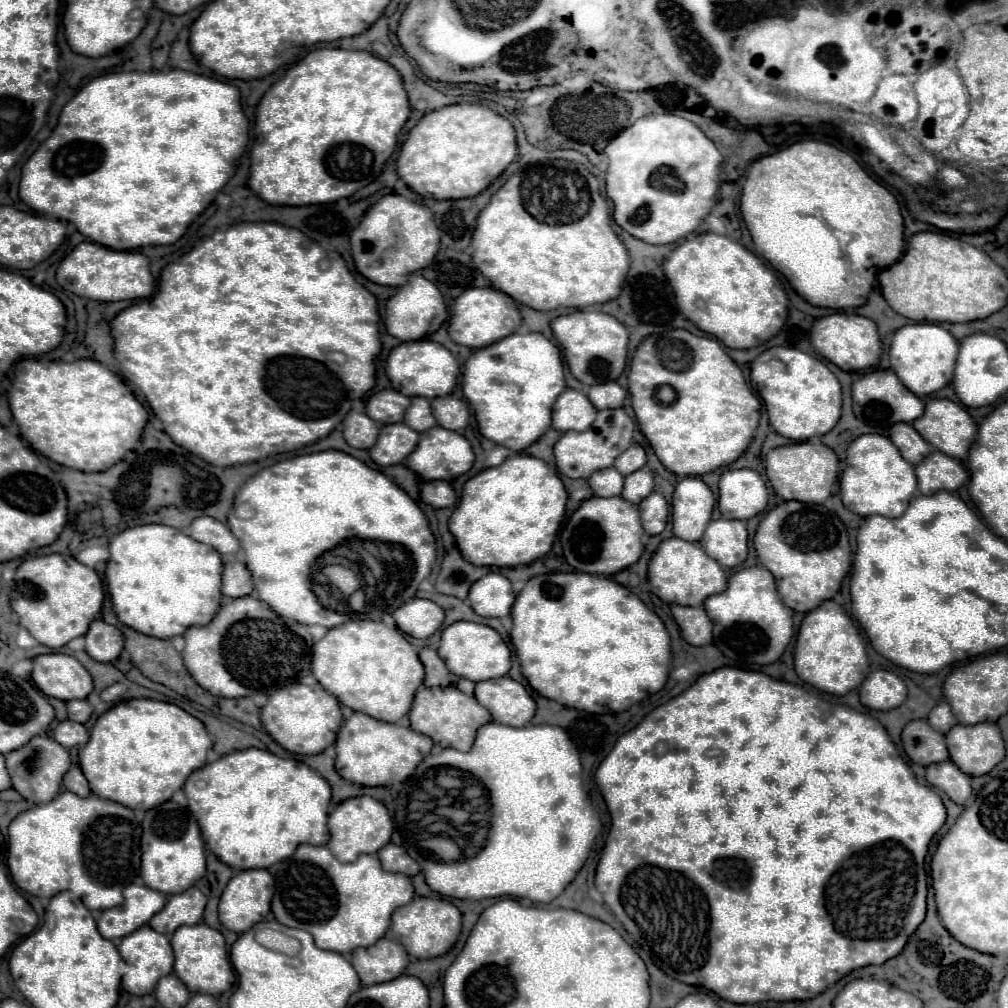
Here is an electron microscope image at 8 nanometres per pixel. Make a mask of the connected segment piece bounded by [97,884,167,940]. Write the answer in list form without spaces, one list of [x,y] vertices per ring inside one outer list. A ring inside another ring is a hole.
[[[129,884],[123,896],[125,896],[125,904],[119,908],[105,910],[97,922],[101,936],[105,936],[107,940],[123,938],[133,930],[141,928],[167,902],[165,894],[137,884]]]

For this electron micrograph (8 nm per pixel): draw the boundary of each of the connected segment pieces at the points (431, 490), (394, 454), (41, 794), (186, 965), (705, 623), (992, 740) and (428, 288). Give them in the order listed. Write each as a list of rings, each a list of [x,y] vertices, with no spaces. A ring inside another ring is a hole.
[[[439,480],[439,482],[423,482],[421,500],[433,508],[449,508],[455,504],[457,496],[447,480]]]
[[[387,424],[381,428],[377,444],[369,448],[369,456],[377,466],[399,464],[405,460],[405,456],[409,456],[409,452],[413,452],[417,440],[419,434],[407,424]]]
[[[35,736],[29,744],[25,744],[19,750],[9,752],[5,758],[7,758],[7,770],[11,776],[13,788],[25,800],[35,802],[35,804],[45,804],[55,798],[55,794],[61,788],[61,780],[71,764],[69,752],[65,748],[61,748],[61,744],[57,744],[51,736]]]
[[[207,924],[181,926],[171,938],[173,954],[175,954],[175,974],[189,988],[189,992],[205,992],[211,996],[219,996],[235,984],[235,972],[227,960],[225,938],[219,930],[209,928]]]
[[[673,606],[671,608],[675,622],[681,628],[681,634],[685,638],[685,642],[689,642],[691,646],[705,646],[711,644],[713,634],[711,634],[711,620],[707,618],[707,612],[703,606],[697,608],[689,608],[689,606]]]
[[[981,722],[975,726],[957,724],[945,734],[945,738],[947,738],[947,748],[949,748],[951,760],[957,764],[957,768],[961,768],[961,772],[965,772],[969,776],[983,776],[1005,758],[1005,742],[1003,742],[999,726],[995,722]]]
[[[419,272],[409,274],[409,280],[405,286],[399,288],[399,292],[389,298],[387,308],[385,308],[385,326],[387,332],[399,340],[421,340],[431,336],[443,322],[447,320],[447,310],[443,304],[443,296],[439,288],[425,280]]]

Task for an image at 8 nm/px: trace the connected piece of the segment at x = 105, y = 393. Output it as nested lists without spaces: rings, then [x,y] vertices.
[[[27,358],[15,364],[9,406],[21,436],[49,460],[81,472],[101,472],[117,464],[141,440],[147,412],[129,386],[95,360],[49,362]]]

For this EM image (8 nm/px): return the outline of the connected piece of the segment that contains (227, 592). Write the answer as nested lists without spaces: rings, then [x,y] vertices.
[[[227,560],[223,568],[223,596],[227,598],[241,598],[251,594],[253,590],[253,580],[251,572],[241,560]]]

